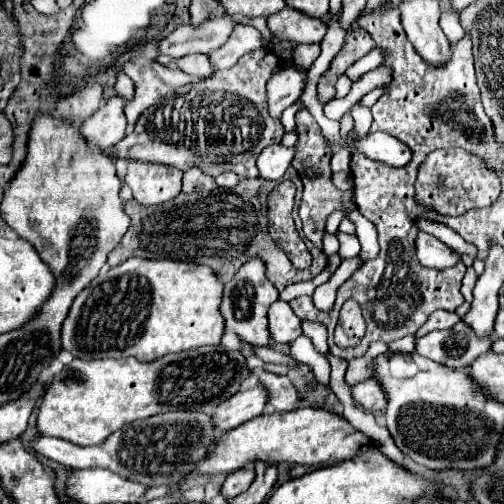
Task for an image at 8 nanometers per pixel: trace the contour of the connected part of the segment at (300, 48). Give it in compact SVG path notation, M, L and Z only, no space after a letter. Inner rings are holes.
M299 44L294 46L293 50L293 63L302 66L304 70L312 65L314 60L320 55L320 44Z

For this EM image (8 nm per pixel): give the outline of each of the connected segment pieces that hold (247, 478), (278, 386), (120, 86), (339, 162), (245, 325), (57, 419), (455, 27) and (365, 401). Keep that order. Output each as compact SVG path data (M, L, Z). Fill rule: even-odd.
M242 468L240 472L232 472L224 484L222 484L222 490L220 494L224 496L224 500L230 500L230 498L236 498L238 494L242 494L254 480L254 470L252 468Z
M262 368L254 370L260 378L260 382L268 388L270 394L270 408L276 412L288 412L288 410L296 410L300 408L300 392L296 390L296 386L286 378L286 376L276 376L270 372L264 372Z
M118 74L118 76L116 76L114 90L116 90L116 92L120 92L120 94L124 94L124 98L126 98L126 100L130 100L130 98L132 98L132 94L134 94L134 86L132 86L132 82L130 82L124 74Z
M336 148L334 156L332 156L332 170L350 172L350 158L352 158L352 152L348 148Z
M260 258L248 260L238 274L224 284L224 300L220 312L226 320L226 330L236 332L246 344L252 346L270 346L270 332L268 332L268 308L274 300L278 300L278 290L268 282L264 276L264 262Z
M220 344L166 354L154 362L138 362L132 356L120 360L74 358L48 384L38 412L38 430L42 436L62 438L78 446L96 446L124 424L160 412L202 410L212 414L212 408L234 396L248 376L246 356L240 352L240 360L234 360L230 350Z
M450 6L442 8L442 18L440 18L440 26L448 38L448 42L454 46L456 42L460 42L464 38L464 30L458 22L458 12L454 12Z
M368 378L366 382L360 382L352 388L352 396L356 398L356 402L364 408L370 410L374 414L382 414L386 408L386 396L384 390L380 388L380 384L376 384L376 380Z

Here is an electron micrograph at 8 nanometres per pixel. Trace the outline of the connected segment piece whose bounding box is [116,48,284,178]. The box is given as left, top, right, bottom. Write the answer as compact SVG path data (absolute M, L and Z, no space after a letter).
M260 48L244 54L232 68L218 70L208 80L176 88L176 92L144 110L134 132L116 144L116 156L176 166L180 170L200 168L210 176L230 170L242 178L256 178L256 158L266 146L278 144L284 134L282 120L268 116L266 102L266 82L278 66L278 56Z

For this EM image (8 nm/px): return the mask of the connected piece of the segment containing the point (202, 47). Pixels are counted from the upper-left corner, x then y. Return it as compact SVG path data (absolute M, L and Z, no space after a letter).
M228 14L204 22L202 28L178 26L172 34L168 34L158 42L158 52L172 58L182 58L194 52L210 54L222 44L226 44L232 30L234 30L234 18Z

